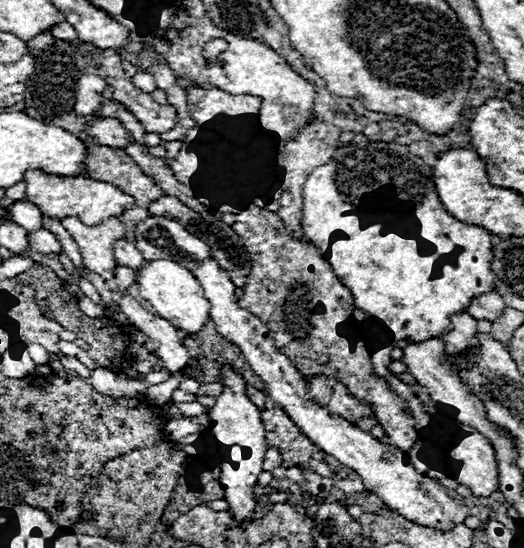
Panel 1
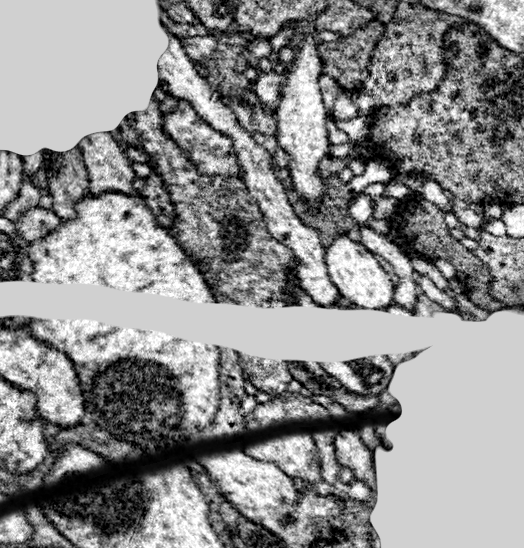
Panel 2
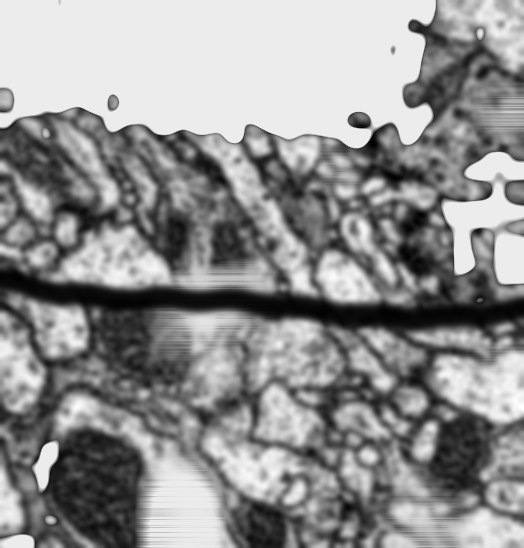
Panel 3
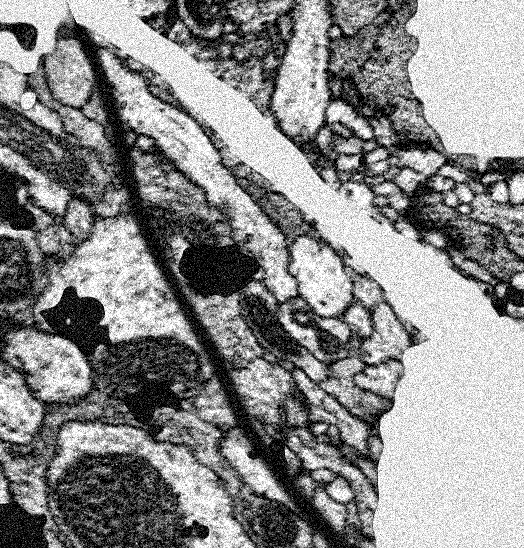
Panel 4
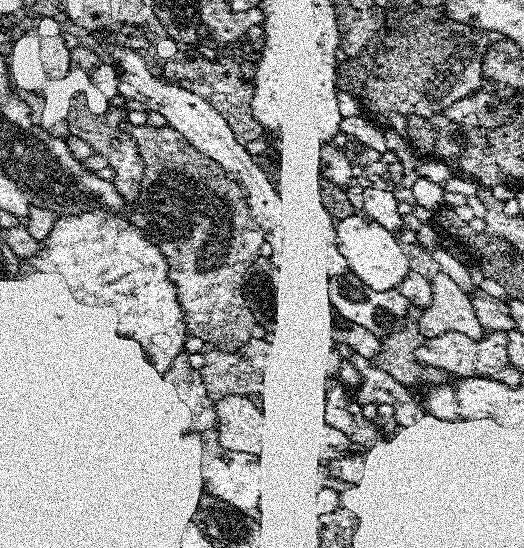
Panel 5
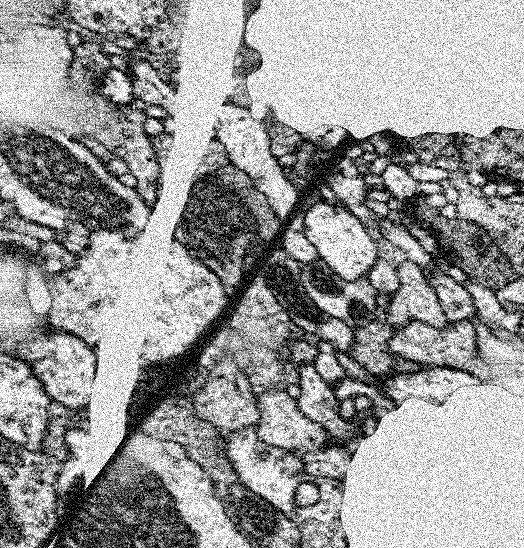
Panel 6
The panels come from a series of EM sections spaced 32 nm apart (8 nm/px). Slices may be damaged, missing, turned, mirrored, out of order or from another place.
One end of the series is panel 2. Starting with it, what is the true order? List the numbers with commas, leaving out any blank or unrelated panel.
2, 1, 3, 4, 5, 6

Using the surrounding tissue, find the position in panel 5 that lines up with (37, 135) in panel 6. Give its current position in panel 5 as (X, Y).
(20, 131)

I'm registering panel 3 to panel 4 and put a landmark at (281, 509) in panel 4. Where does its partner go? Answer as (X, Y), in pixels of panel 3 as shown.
(266, 509)

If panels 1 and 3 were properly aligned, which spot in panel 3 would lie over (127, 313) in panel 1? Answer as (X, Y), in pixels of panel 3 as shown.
(397, 274)

